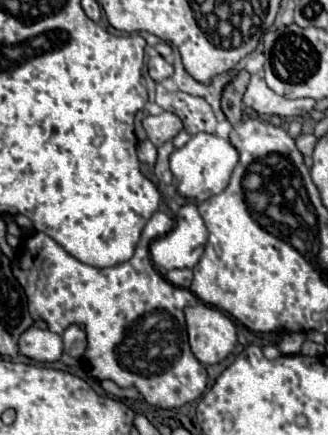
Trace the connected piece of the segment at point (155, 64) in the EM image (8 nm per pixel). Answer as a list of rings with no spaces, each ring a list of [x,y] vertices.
[[[153,55],[147,65],[149,65],[149,75],[155,83],[173,75],[173,65],[169,65],[161,55]]]

